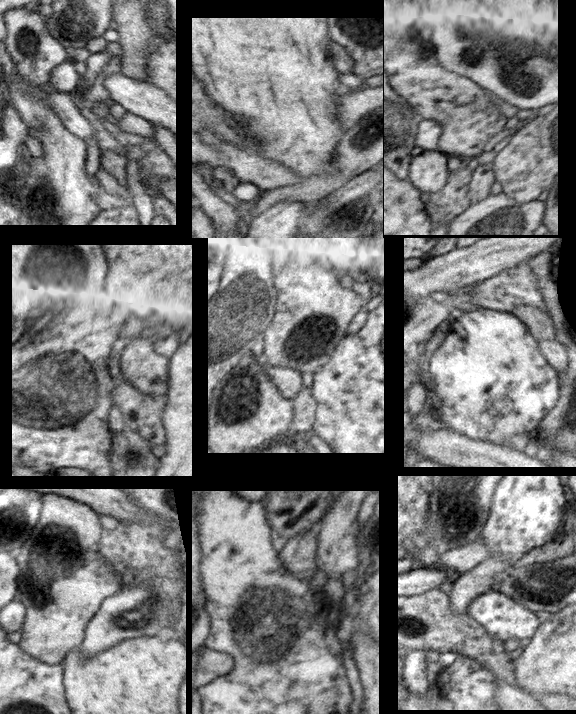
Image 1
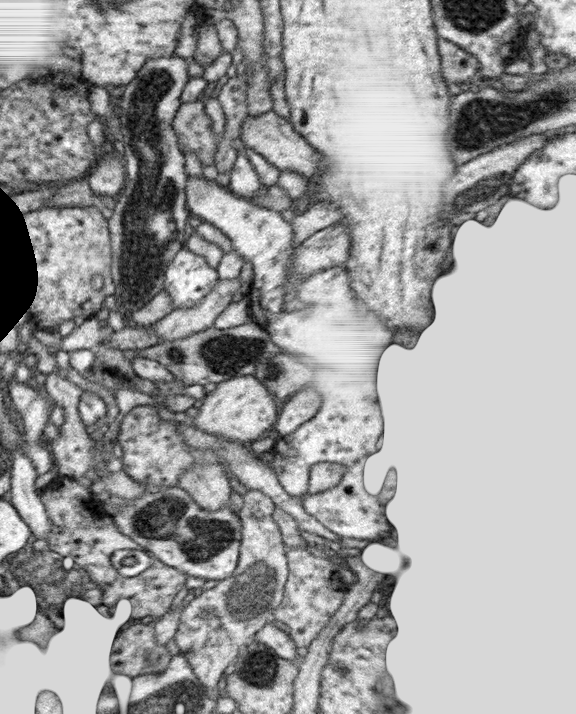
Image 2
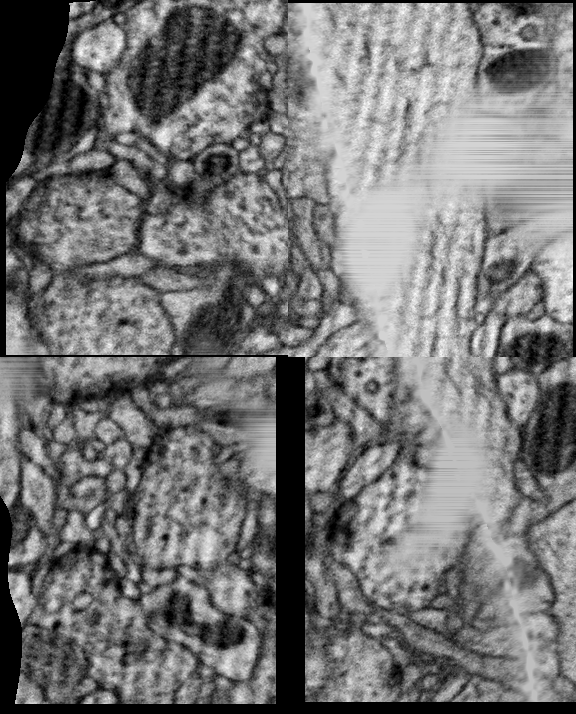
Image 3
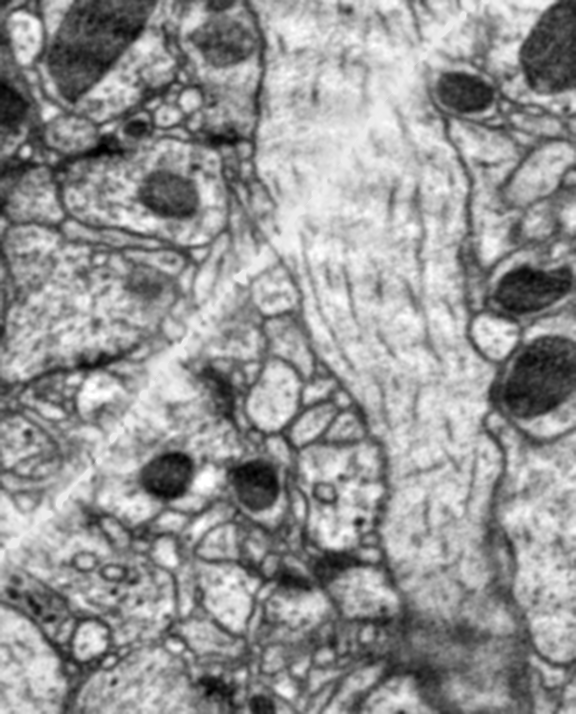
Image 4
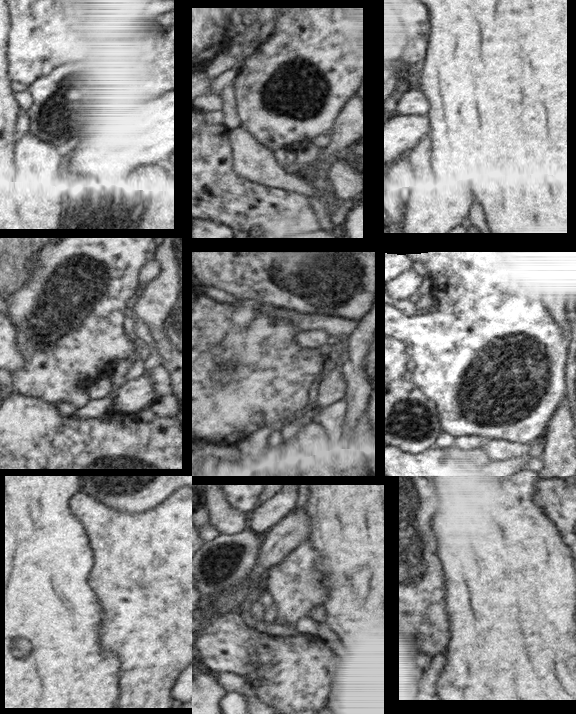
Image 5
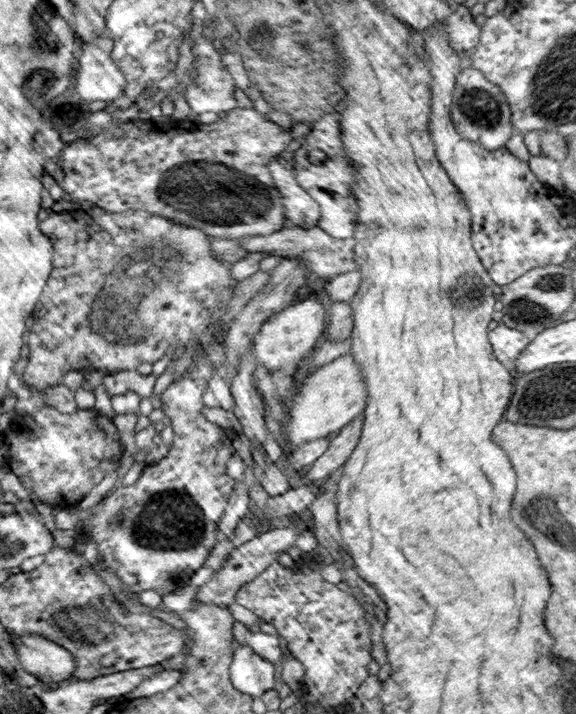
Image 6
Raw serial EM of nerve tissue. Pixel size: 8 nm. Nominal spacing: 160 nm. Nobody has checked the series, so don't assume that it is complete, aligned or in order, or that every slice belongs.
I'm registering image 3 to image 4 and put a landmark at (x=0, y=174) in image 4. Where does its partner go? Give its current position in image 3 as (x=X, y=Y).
(x=63, y=197)

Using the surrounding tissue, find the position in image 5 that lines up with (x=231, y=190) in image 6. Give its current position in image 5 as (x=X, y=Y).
(x=343, y=271)

